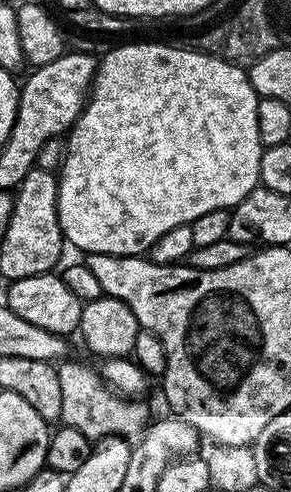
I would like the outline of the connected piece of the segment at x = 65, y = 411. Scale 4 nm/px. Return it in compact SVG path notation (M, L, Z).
M64 361L58 365L58 380L61 382L62 416L64 425L82 432L92 442L117 435L128 440L138 439L147 428L151 416L141 400L126 399L111 391L95 371L79 362Z

